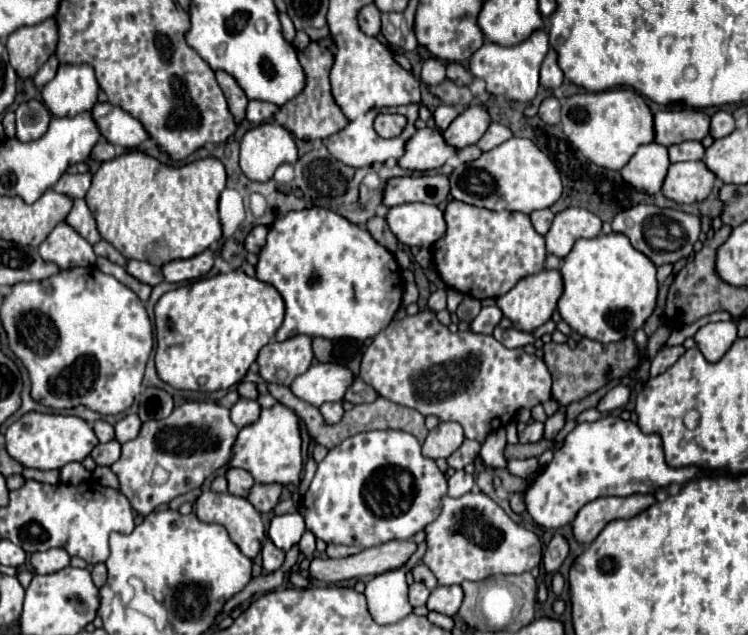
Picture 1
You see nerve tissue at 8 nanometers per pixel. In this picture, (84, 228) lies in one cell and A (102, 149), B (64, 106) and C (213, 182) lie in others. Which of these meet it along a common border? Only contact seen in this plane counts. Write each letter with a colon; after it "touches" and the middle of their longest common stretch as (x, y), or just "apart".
A: apart
B: apart
C: touches (93, 218)

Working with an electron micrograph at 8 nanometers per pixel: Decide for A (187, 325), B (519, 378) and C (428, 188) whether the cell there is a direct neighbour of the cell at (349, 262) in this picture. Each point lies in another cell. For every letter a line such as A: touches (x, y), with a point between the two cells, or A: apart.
A: touches (281, 298)
B: touches (383, 329)
C: apart

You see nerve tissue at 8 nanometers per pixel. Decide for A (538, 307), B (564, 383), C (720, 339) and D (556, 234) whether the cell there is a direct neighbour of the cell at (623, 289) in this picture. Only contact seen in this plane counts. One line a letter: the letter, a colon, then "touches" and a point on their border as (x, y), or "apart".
A: touches (563, 288)
B: touches (608, 342)
C: apart
D: touches (577, 240)

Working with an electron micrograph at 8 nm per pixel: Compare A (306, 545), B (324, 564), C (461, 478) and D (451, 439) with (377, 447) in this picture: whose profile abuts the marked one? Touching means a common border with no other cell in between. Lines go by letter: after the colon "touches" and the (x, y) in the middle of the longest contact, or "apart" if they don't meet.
A: touches (312, 532)
B: touches (387, 542)
C: touches (446, 486)
D: touches (423, 455)

